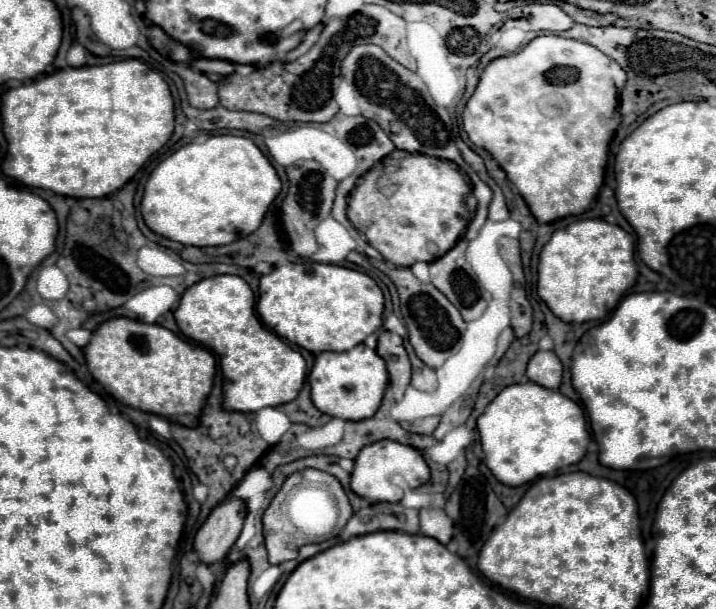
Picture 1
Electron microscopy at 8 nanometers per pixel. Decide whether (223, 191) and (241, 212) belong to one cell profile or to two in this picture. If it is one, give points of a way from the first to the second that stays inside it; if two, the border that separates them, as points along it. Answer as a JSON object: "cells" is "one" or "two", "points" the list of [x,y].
{"cells":"one","points":[[233,201]]}

